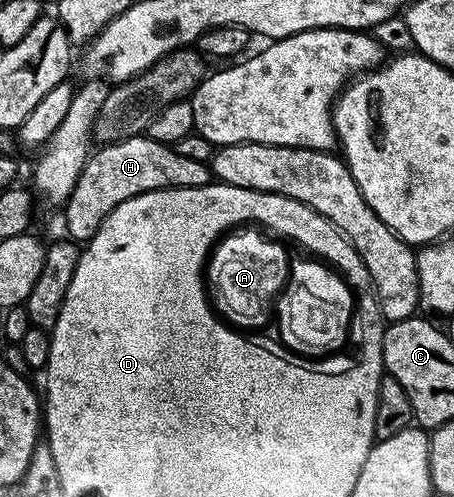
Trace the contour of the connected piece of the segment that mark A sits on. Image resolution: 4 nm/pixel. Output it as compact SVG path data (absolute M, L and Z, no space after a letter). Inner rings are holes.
M257 221L231 223L229 233L221 233L203 252L209 269L203 273L205 291L209 295L209 311L225 327L237 325L237 329L265 329L279 294L288 280L291 253L286 240L270 227L259 227Z

